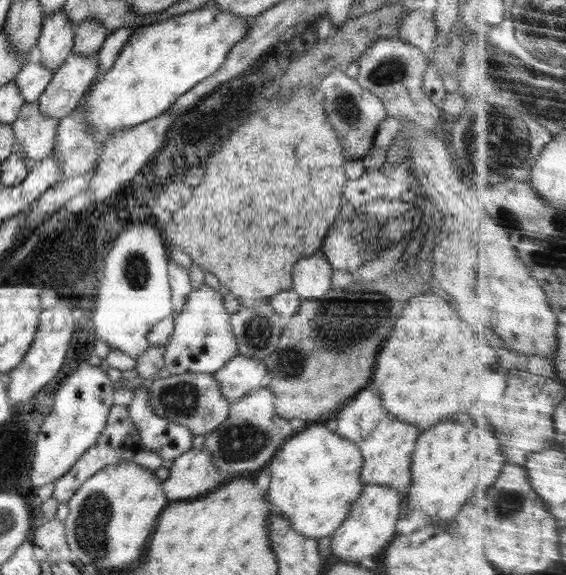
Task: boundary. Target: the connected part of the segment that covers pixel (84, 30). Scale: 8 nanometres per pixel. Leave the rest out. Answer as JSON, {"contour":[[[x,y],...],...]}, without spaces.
{"contour":[[[98,18],[84,19],[75,27],[74,46],[71,52],[76,55],[94,55],[108,35],[108,30]]]}

